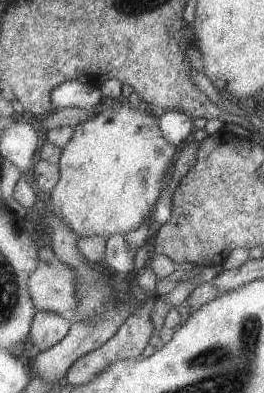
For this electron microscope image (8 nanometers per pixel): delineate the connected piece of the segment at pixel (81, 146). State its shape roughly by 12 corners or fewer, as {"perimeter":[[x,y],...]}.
{"perimeter":[[109,107],[76,127],[49,195],[77,238],[152,219],[179,150]]}

